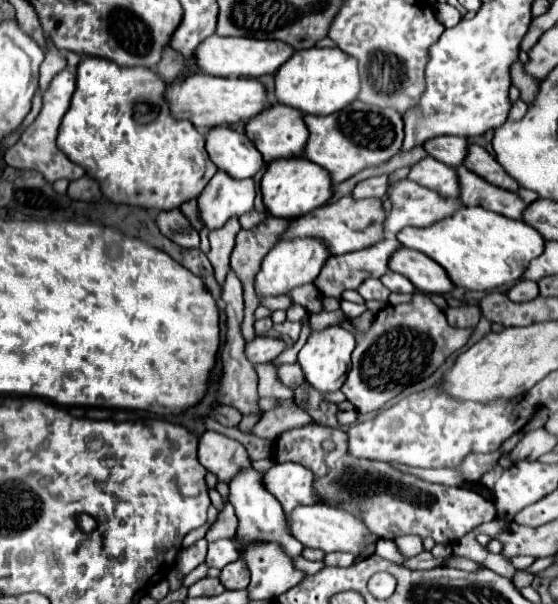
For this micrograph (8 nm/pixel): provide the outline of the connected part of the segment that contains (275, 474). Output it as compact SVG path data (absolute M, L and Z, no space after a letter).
M274 464L262 476L262 482L286 512L302 504L318 504L318 496L312 488L312 474L300 464Z

